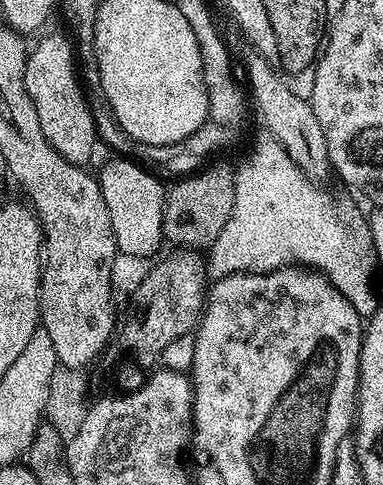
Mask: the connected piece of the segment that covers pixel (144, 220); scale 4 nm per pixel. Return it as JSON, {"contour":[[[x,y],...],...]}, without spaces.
{"contour":[[[107,161],[97,172],[101,195],[105,195],[105,207],[109,207],[109,219],[113,223],[115,247],[127,257],[151,257],[164,244],[163,203],[165,185],[154,177],[150,168],[131,161]]]}

